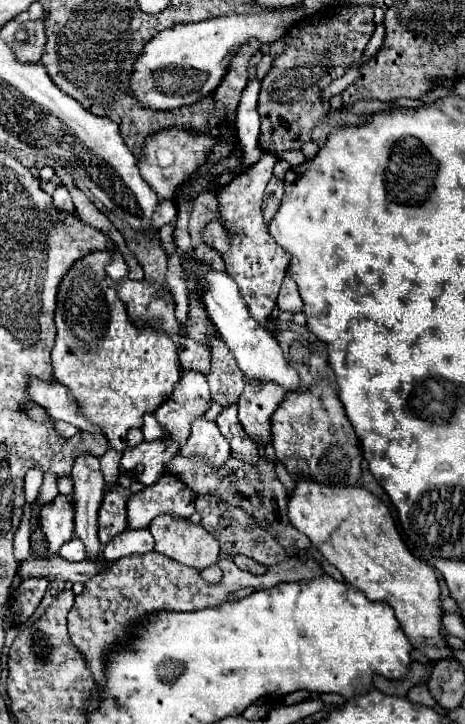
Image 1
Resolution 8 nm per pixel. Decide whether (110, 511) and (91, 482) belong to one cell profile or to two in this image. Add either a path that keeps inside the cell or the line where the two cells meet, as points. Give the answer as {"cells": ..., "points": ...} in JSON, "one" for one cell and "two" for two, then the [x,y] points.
{"cells":"two","points":[[103,546],[98,537],[98,513],[99,508],[101,507],[101,504],[104,500],[105,490]]}

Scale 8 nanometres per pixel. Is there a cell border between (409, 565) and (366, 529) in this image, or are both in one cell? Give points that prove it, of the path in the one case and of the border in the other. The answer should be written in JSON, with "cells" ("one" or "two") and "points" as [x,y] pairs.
{"cells":"one","points":[[388,544]]}

